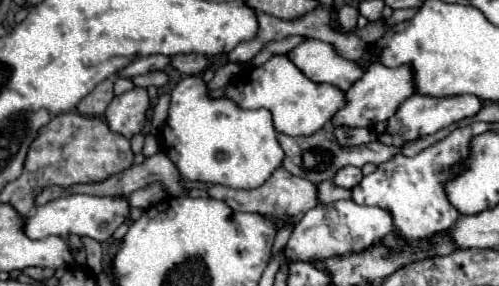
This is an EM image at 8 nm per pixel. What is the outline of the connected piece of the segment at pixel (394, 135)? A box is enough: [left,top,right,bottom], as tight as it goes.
[375,93,481,145]

